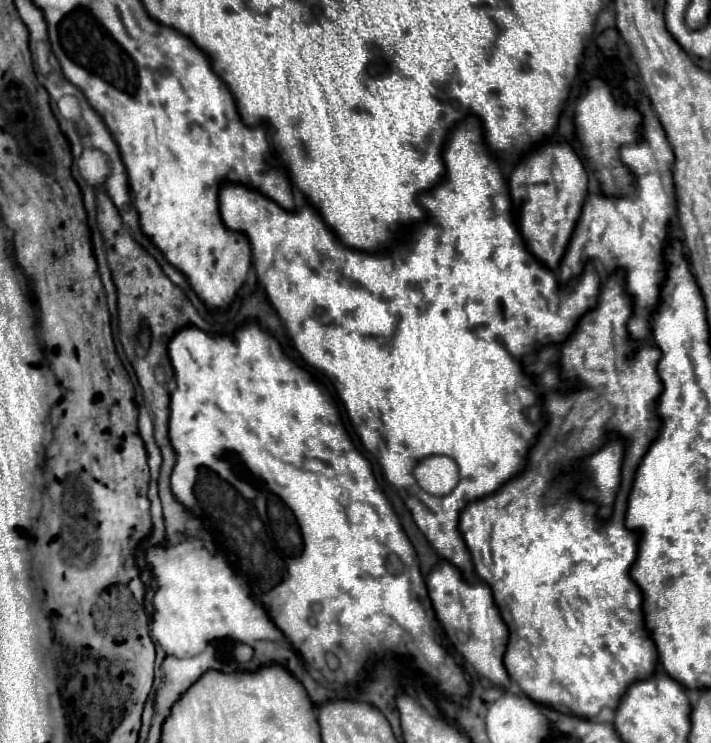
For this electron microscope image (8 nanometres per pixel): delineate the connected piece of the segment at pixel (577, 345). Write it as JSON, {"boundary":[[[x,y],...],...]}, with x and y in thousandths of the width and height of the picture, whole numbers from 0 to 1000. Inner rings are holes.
{"boundary":[[[873,361],[862,363],[851,380],[845,382],[845,393],[842,393],[842,404],[840,412],[831,415],[828,420],[823,420],[809,444],[800,450],[800,455],[789,463],[789,509],[792,511],[812,511],[814,525],[809,528],[795,528],[795,525],[778,525],[767,538],[764,538],[764,563],[767,563],[767,573],[758,581],[752,598],[747,600],[744,611],[741,611],[741,624],[738,630],[722,641],[713,651],[707,651],[702,659],[696,659],[691,668],[674,670],[668,676],[662,676],[651,692],[648,692],[648,716],[651,724],[657,729],[657,738],[662,743],[665,751],[665,762],[671,775],[688,786],[691,797],[693,797],[693,808],[702,818],[702,826],[707,832],[707,837],[716,845],[716,861],[713,861],[713,872],[710,872],[710,899],[716,904],[716,910],[730,921],[730,926],[755,948],[767,948],[775,950],[781,956],[797,956],[803,961],[820,964],[820,966],[837,966],[842,961],[845,953],[865,953],[865,948],[871,945],[871,937],[876,937],[876,931],[882,929],[882,921],[887,921],[887,915],[902,915],[904,910],[916,910],[916,904],[921,904],[924,896],[924,872],[921,864],[913,859],[913,848],[907,843],[907,829],[904,829],[904,799],[902,791],[887,781],[887,762],[896,754],[896,738],[899,738],[899,719],[879,711],[879,684],[882,684],[882,668],[890,651],[890,641],[893,633],[899,627],[899,622],[904,619],[913,598],[924,590],[927,584],[927,557],[924,557],[924,538],[927,530],[932,525],[930,511],[924,506],[924,487],[927,487],[927,471],[921,463],[910,460],[910,458],[887,458],[885,447],[882,447],[882,433],[890,425],[890,401],[885,398],[882,388],[879,388],[879,366]],[[857,581],[868,581],[873,590],[882,592],[882,603],[879,603],[879,622],[876,622],[876,646],[873,646],[873,657],[862,681],[862,692],[857,700],[842,700],[840,697],[840,681],[831,676],[820,676],[812,668],[800,665],[809,659],[806,646],[812,646],[812,635],[806,635],[806,619],[814,619],[820,614],[828,614],[831,608],[837,608],[854,590]]]}

